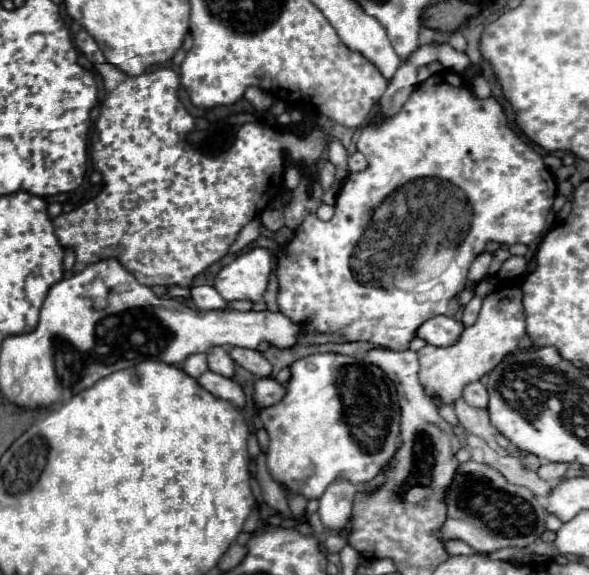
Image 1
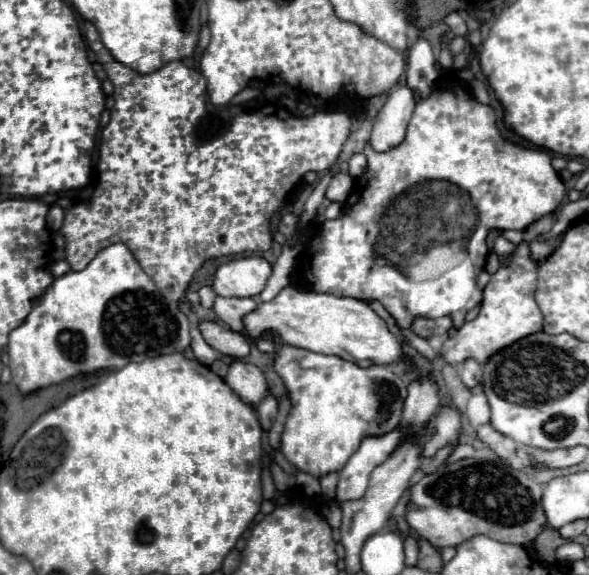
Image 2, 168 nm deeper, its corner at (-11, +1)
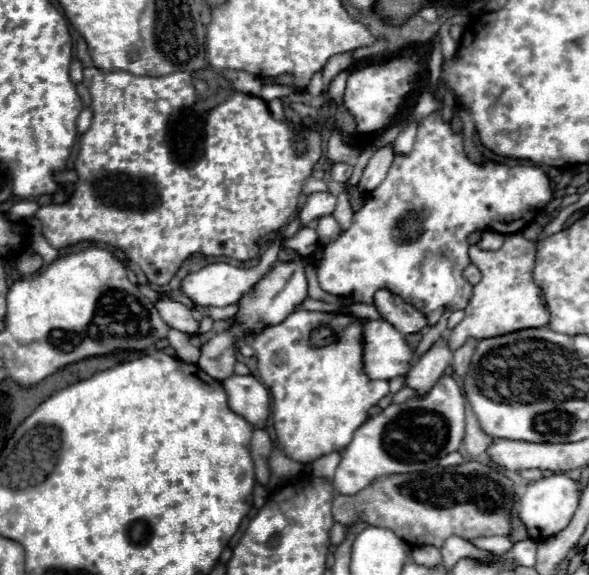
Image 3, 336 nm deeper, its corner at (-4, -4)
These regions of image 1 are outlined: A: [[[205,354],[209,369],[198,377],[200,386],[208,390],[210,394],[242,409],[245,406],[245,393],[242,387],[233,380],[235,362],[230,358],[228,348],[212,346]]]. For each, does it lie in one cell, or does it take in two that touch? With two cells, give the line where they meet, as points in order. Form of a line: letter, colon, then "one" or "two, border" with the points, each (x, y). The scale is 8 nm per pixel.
A: two, border (209, 369), (221, 375), (232, 379)

